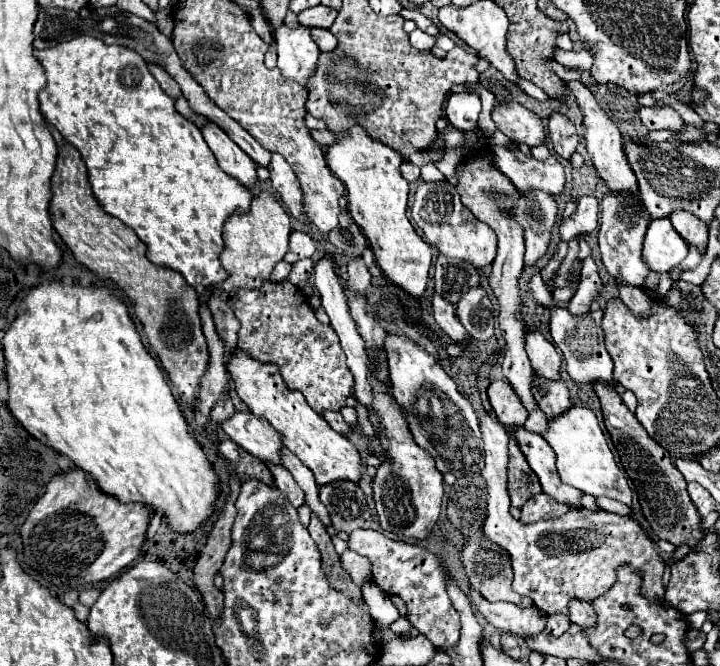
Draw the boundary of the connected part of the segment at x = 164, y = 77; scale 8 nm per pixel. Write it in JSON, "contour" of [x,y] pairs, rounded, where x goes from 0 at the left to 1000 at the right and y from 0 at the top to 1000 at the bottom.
{"contour":[[[206,98],[208,101],[208,110],[214,110],[214,116],[219,119],[219,125],[222,125],[222,131],[239,146],[239,149],[250,149],[250,146],[256,146],[253,143],[253,134],[247,131],[247,125],[225,104],[225,101],[219,101],[219,98]]]}

